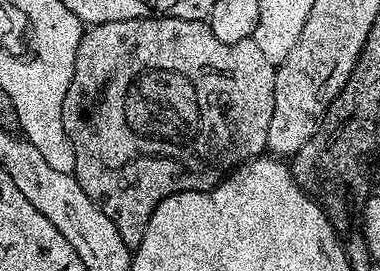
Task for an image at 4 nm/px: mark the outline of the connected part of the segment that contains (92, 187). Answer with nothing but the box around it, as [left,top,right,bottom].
[61,17,276,251]

